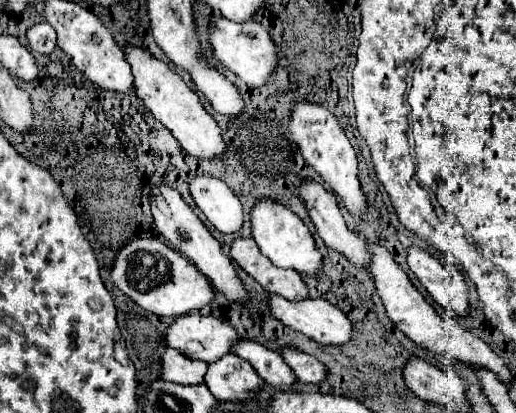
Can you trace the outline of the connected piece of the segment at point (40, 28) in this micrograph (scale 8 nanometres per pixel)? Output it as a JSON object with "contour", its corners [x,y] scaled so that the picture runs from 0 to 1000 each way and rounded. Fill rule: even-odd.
{"contour":[[[74,53],[50,77],[54,116],[74,131],[97,131],[109,116],[109,77],[93,53]]]}

